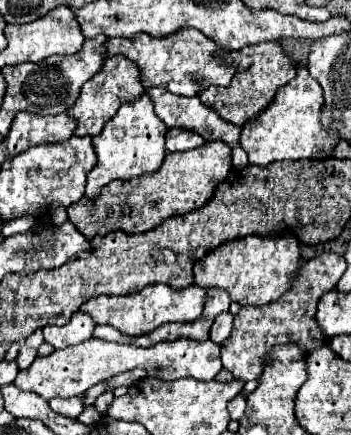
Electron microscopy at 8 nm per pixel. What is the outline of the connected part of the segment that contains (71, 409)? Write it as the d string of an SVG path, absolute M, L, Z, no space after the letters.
M76 396L76 398L66 398L66 400L54 398L54 400L50 400L48 404L50 404L52 410L58 410L60 414L70 416L70 418L78 418L78 414L84 410L80 396Z

